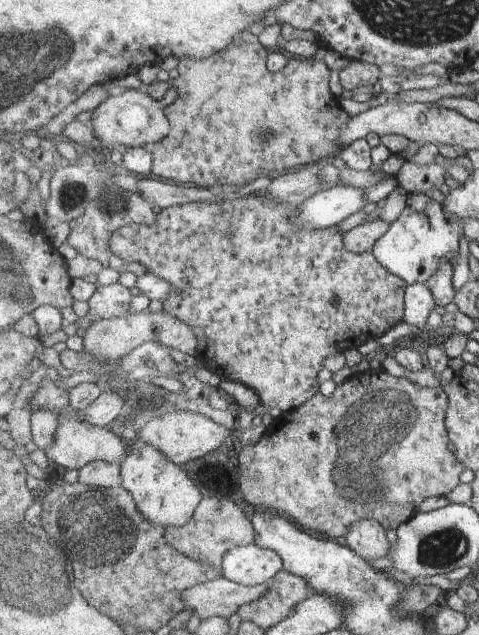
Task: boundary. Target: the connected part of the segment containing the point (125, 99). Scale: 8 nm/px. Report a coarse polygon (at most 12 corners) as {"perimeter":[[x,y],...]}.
{"perimeter":[[147,89],[113,93],[94,112],[101,150],[170,134],[167,102]]}

